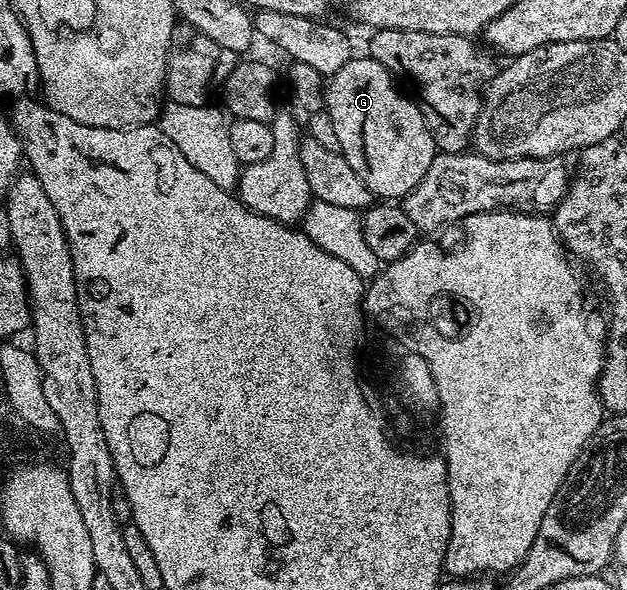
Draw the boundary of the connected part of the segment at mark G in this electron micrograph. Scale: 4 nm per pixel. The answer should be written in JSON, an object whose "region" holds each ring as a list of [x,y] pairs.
{"region":[[[355,55],[350,58],[340,71],[336,71],[326,81],[326,104],[324,112],[332,119],[332,127],[336,130],[336,139],[340,139],[338,152],[348,159],[348,167],[364,179],[364,187],[378,199],[401,199],[424,179],[428,167],[432,167],[432,159],[436,152],[434,136],[428,127],[426,117],[418,110],[415,101],[396,84],[394,76],[376,59],[369,55]]]}

